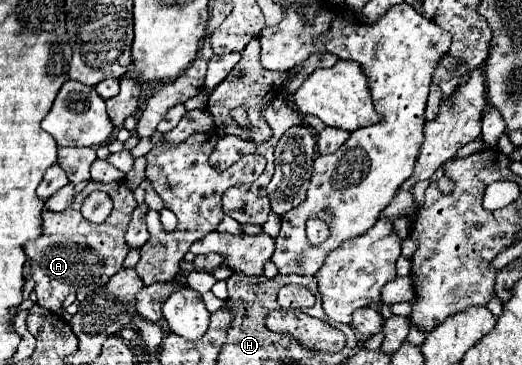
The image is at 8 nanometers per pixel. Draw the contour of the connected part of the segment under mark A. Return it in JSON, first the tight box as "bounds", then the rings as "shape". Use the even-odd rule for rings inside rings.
{"bounds":[22,180,138,312],"shape":[[[92,180],[80,194],[76,194],[74,204],[70,204],[64,212],[52,212],[46,208],[42,210],[40,238],[22,244],[22,248],[28,256],[28,262],[30,262],[32,280],[36,282],[34,292],[38,296],[38,306],[42,306],[50,312],[58,312],[68,294],[88,292],[86,278],[82,278],[82,276],[90,276],[88,282],[96,280],[98,286],[102,286],[102,284],[106,284],[108,276],[114,276],[122,268],[122,262],[128,254],[126,244],[124,244],[124,234],[126,234],[126,226],[130,222],[130,214],[136,206],[138,204],[136,204],[134,196],[124,182],[102,184],[102,182]],[[94,190],[106,192],[114,202],[112,214],[102,224],[92,224],[86,218],[82,218],[82,214],[80,214],[80,206],[82,206],[84,198],[90,196]]]}

